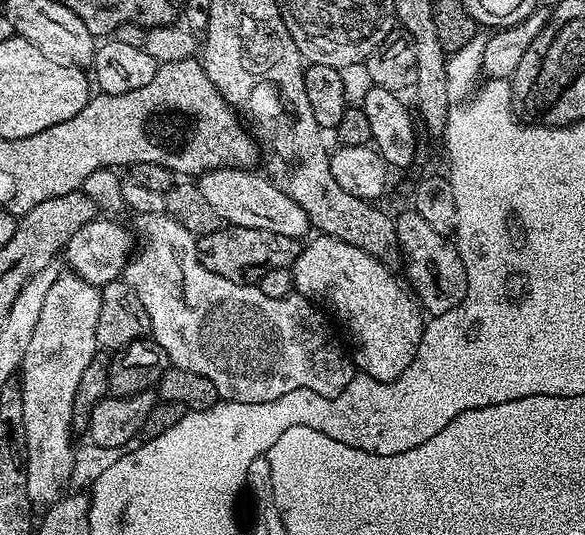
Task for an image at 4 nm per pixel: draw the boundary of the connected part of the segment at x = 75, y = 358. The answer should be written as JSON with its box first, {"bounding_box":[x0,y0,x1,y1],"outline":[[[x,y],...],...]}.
{"bounding_box":[21,275,101,507],"outline":[[[59,275],[42,304],[41,315],[33,327],[32,339],[25,350],[21,366],[23,386],[23,418],[25,419],[25,468],[27,471],[27,490],[32,506],[48,507],[64,496],[75,465],[75,449],[71,446],[71,419],[73,417],[73,395],[77,395],[77,383],[85,372],[89,359],[99,349],[97,343],[97,319],[100,315],[101,292],[85,279],[76,275]]]}

